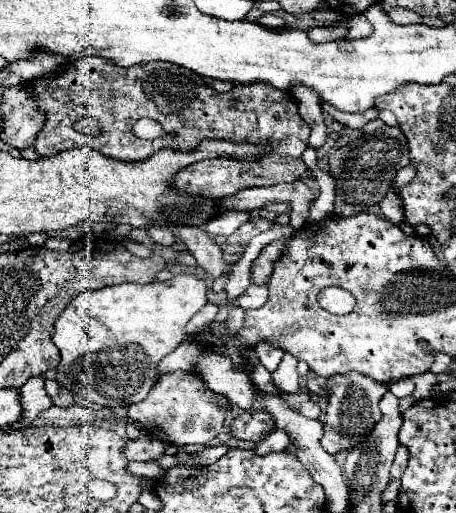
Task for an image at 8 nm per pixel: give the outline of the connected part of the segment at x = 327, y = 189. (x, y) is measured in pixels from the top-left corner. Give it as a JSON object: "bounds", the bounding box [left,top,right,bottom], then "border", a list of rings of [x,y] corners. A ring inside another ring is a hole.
{"bounds":[308,172,334,224],"border":[[[314,172],[314,178],[320,186],[320,196],[312,202],[310,214],[308,214],[308,224],[318,224],[322,218],[332,214],[332,204],[334,204],[334,182],[332,176],[326,172]]]}

